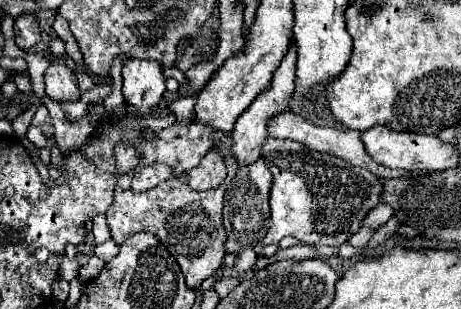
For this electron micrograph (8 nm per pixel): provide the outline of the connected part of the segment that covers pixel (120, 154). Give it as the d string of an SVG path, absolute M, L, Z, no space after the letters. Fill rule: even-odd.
M120 143L118 147L114 148L116 168L120 173L128 173L132 167L136 167L138 163L138 153L132 145L124 145Z

